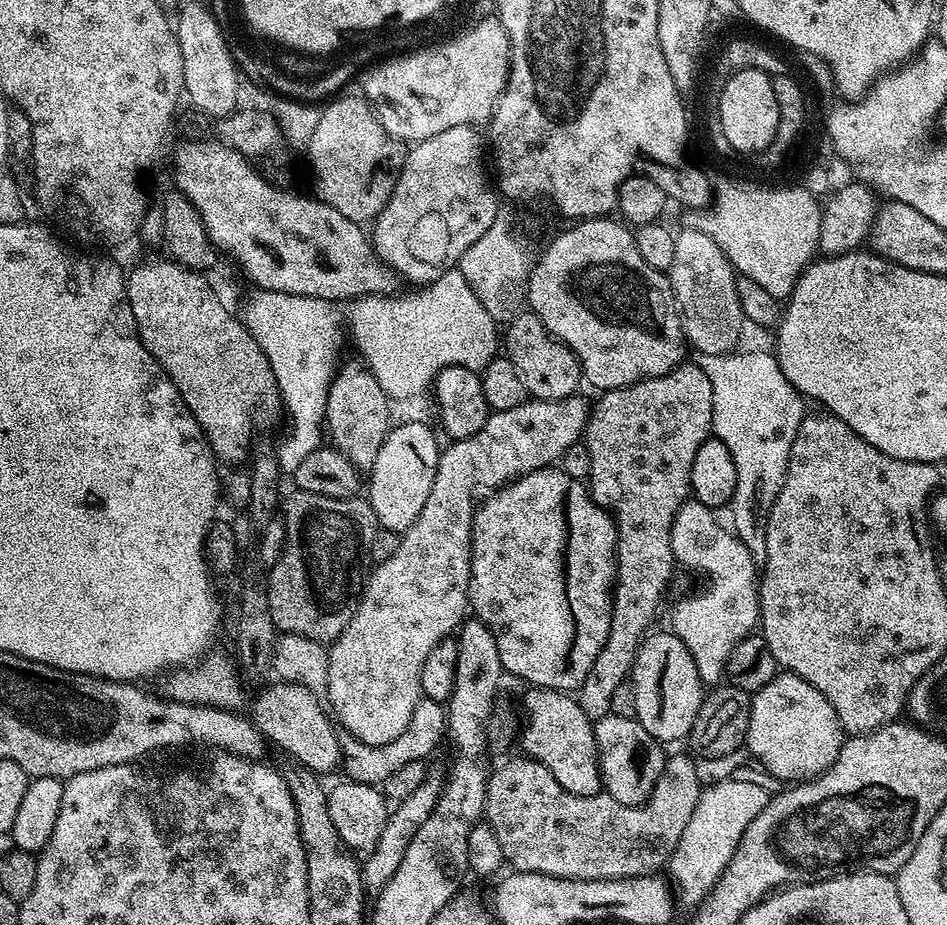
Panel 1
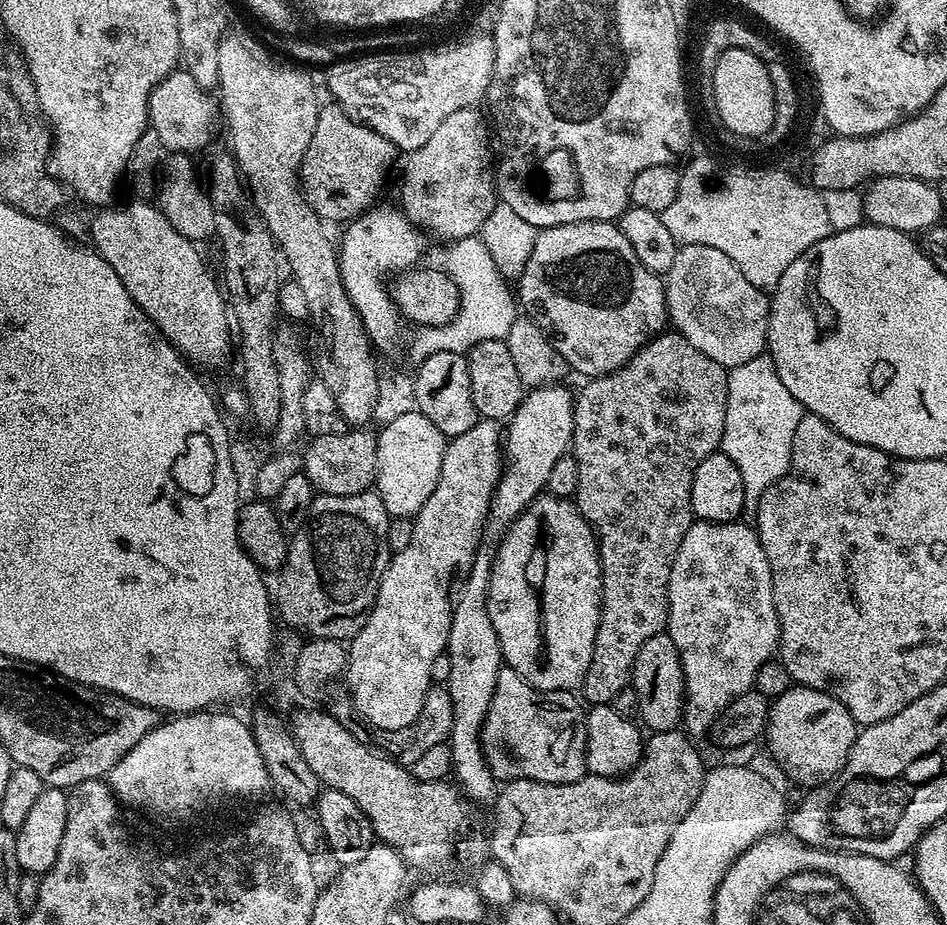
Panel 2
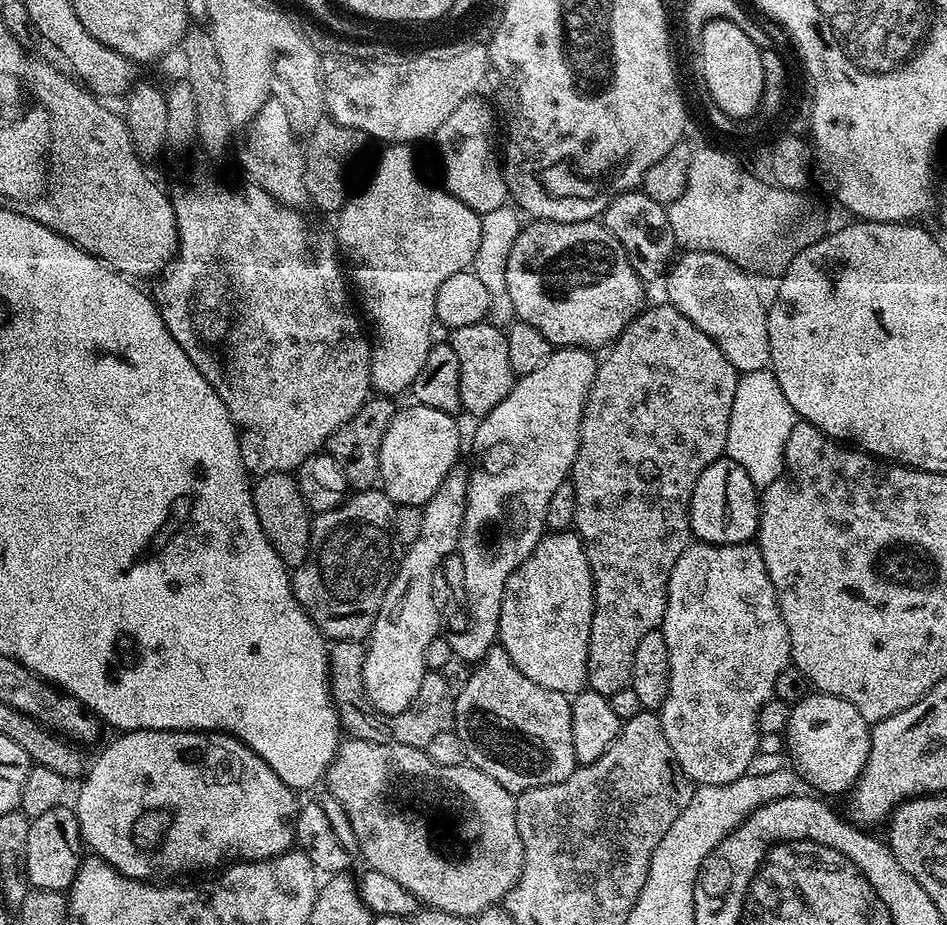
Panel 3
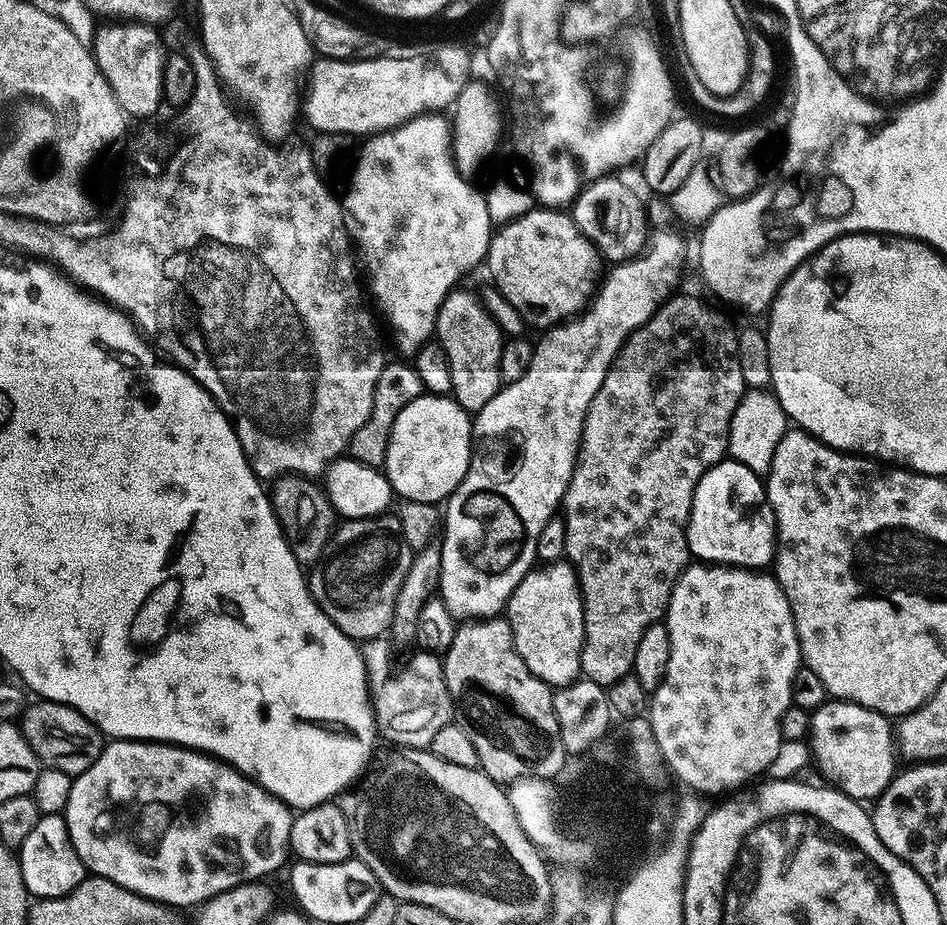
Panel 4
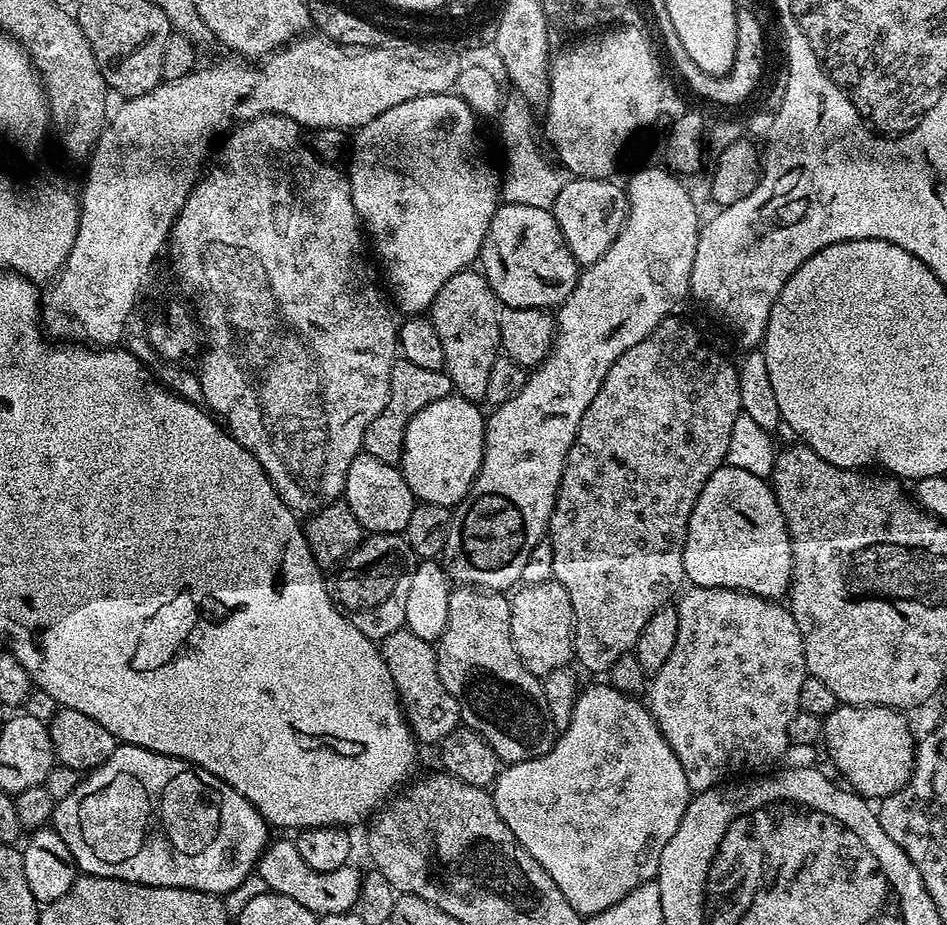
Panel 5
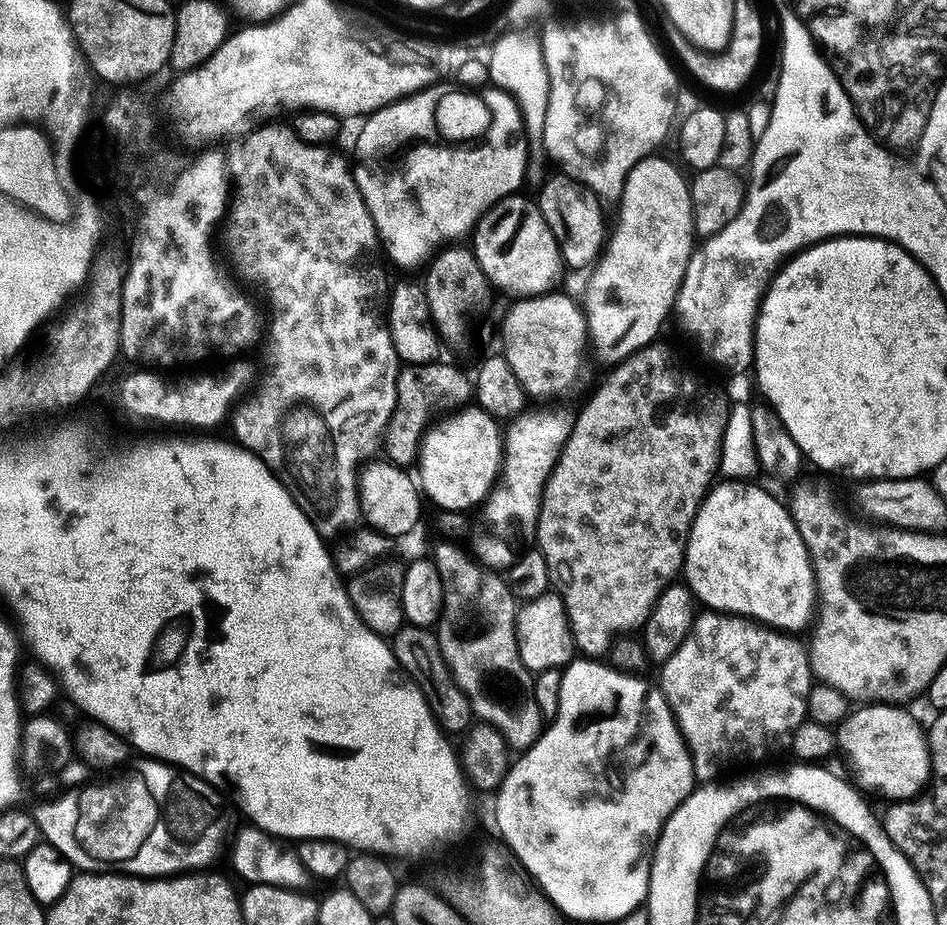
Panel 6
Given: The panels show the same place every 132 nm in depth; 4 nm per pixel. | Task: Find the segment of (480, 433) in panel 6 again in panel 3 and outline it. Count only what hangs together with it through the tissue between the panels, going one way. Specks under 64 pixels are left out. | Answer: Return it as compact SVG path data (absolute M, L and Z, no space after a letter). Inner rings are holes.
M413 403L412 408L401 407L396 417L390 422L386 430L386 438L382 438L382 450L380 451L380 478L382 491L393 502L393 505L414 504L422 506L442 486L446 474L450 474L452 468L457 467L460 456L460 428L456 425L457 417L450 412L434 410L425 404Z

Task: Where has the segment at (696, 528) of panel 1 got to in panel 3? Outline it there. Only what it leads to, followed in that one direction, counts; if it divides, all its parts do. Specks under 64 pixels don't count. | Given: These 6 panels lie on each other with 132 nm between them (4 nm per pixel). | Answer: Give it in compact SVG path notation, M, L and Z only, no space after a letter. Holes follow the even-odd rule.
M693 542L688 549L674 562L674 570L668 579L668 601L662 631L666 638L668 657L670 658L670 686L666 694L666 702L658 709L662 722L662 734L666 734L666 742L670 742L670 750L674 750L674 758L678 758L678 766L682 766L684 773L691 778L693 785L709 784L722 786L726 782L734 782L738 778L749 775L752 759L756 756L756 747L762 741L761 733L756 723L758 714L766 702L773 699L778 674L788 663L792 654L790 638L786 630L786 622L780 613L778 594L770 582L770 574L766 570L766 562L762 562L762 554L755 543L747 544L702 544Z

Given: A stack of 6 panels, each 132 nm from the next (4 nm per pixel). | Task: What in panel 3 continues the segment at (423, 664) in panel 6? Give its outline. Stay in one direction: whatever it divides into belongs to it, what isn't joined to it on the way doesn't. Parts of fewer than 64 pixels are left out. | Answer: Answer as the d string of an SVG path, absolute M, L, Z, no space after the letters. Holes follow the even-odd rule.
M337 640L328 653L328 682L332 686L332 702L340 715L341 729L351 739L427 749L429 742L436 735L453 727L456 698L454 688L448 685L444 672L425 672L418 698L414 698L412 705L402 710L402 714L388 716L385 712L379 712L364 693L364 678L360 673L360 668L364 665L364 650L365 645L359 640Z

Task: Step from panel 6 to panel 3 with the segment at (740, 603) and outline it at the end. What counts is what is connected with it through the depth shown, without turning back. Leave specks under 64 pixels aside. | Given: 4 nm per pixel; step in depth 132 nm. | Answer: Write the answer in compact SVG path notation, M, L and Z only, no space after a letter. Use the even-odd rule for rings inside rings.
M727 458L715 460L698 478L688 510L692 535L702 544L747 544L760 525L760 496L750 474Z

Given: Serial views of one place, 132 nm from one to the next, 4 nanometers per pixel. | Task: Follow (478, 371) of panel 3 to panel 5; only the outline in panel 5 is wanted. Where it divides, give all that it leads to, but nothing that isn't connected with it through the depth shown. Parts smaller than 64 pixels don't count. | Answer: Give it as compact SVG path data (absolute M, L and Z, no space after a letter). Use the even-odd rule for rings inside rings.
M476 270L454 274L454 278L444 283L432 303L430 319L434 330L438 330L438 339L442 341L443 371L448 373L455 395L480 402L486 394L494 358L502 352L498 330L500 308L487 278L479 271L472 271Z

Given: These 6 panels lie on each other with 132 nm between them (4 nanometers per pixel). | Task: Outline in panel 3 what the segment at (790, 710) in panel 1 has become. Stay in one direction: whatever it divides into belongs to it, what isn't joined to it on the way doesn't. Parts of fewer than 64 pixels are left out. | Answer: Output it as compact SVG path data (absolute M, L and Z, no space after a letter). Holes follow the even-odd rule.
M809 694L803 696L797 704L791 705L792 713L788 719L788 726L784 729L783 739L788 739L788 752L792 755L791 763L795 771L799 772L805 785L825 797L836 796L839 792L847 793L855 784L856 779L862 774L866 766L866 758L870 754L870 742L872 741L872 730L866 718L837 696L826 696L823 694Z

